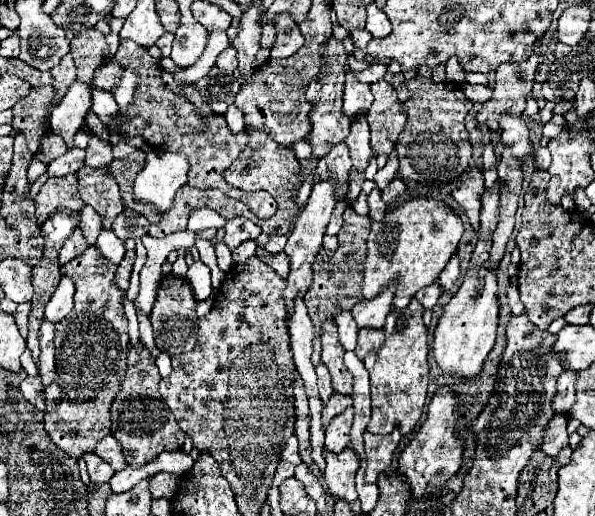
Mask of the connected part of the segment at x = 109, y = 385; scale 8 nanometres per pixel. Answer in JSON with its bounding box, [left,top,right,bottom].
[45,247,127,459]

